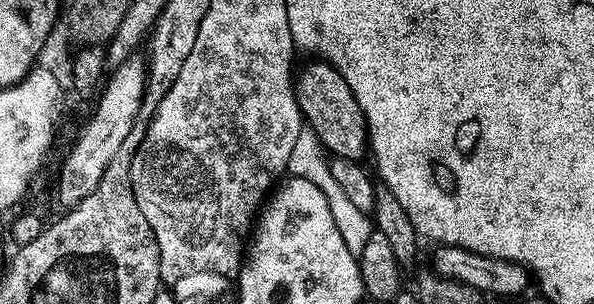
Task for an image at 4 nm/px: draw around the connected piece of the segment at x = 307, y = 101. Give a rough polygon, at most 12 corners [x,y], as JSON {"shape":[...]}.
{"shape":[[310,59],[294,94],[330,157],[371,148],[352,87],[336,66]]}

